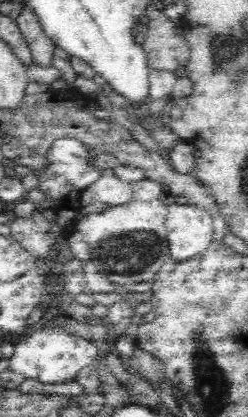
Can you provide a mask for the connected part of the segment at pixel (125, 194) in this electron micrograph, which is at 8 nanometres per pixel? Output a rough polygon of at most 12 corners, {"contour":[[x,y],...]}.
{"contour":[[100,176],[82,193],[83,204],[118,206],[133,200],[131,183]]}

